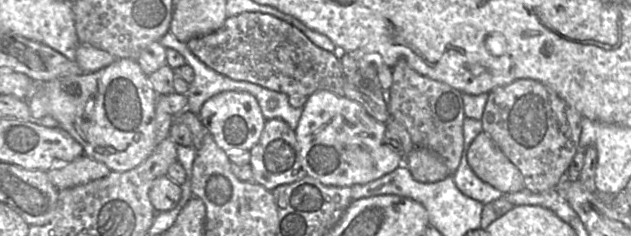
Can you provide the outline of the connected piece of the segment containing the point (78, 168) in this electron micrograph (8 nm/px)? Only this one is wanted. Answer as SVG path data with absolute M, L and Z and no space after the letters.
M83 154L68 164L47 171L47 176L60 191L103 178L110 172L104 163Z

